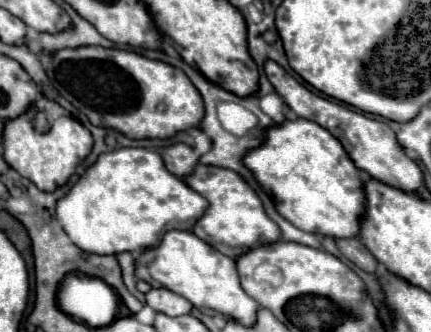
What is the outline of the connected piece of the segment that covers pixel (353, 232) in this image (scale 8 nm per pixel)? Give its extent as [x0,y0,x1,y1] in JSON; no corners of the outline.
[243,118,363,238]

